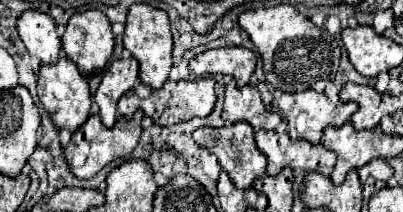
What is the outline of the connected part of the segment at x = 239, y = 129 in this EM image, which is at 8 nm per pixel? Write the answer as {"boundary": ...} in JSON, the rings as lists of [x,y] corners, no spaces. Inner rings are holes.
{"boundary":[[[235,122],[233,126],[225,126],[225,128],[199,128],[193,132],[193,140],[201,146],[207,148],[211,154],[215,154],[219,158],[221,168],[229,174],[231,182],[241,188],[247,190],[253,186],[253,182],[261,176],[265,176],[265,166],[267,166],[267,158],[263,156],[263,152],[259,152],[255,138],[253,138],[253,128],[247,122]]]}

